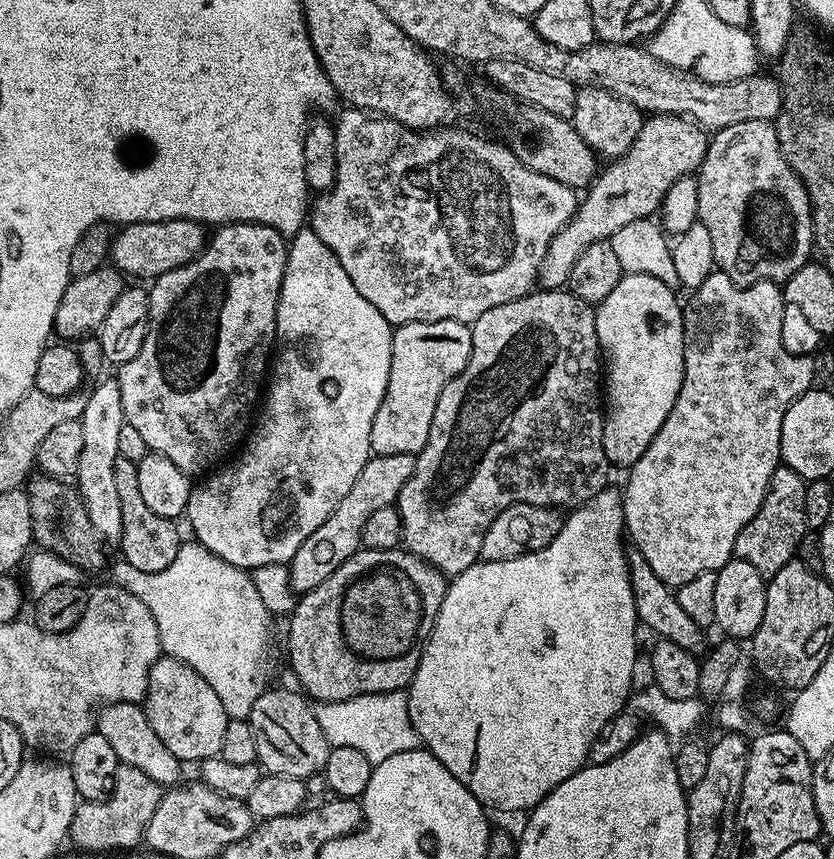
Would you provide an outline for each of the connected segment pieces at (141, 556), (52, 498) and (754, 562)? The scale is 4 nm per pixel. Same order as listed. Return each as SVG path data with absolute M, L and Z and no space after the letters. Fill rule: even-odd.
M121 456L117 458L114 466L114 482L118 485L118 503L122 506L122 538L118 545L119 555L134 570L143 572L157 572L166 570L170 562L178 554L182 537L173 521L162 518L162 514L154 514L146 501L142 499L142 493L138 487L138 470L136 464Z
M47 474L33 475L27 481L26 491L33 522L33 541L45 549L63 555L86 572L98 570L104 564L103 550L105 551L105 549L101 543L98 543L98 538L92 531L88 521L88 511L84 508L77 489L68 487L72 486L69 486L65 481L57 480L55 476ZM56 519L60 519L64 523L60 532L56 532Z
M778 466L768 483L762 506L750 522L738 534L734 556L744 559L758 570L762 577L770 578L782 570L790 561L797 559L796 551L805 533L809 531L804 513L804 499L806 498L806 481L794 470Z

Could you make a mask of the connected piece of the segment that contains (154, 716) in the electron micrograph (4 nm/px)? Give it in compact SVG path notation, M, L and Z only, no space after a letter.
M161 655L148 675L148 692L144 695L142 707L150 726L154 726L154 734L162 738L162 746L181 762L199 762L220 754L228 715L222 710L222 702L218 694L214 694L210 682L190 666L172 656Z

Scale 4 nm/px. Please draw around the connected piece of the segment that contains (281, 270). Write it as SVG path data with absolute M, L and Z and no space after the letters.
M226 224L217 227L213 232L216 233L213 236L211 233L204 249L189 264L178 266L151 281L150 287L147 289L148 333L142 342L142 350L138 350L138 354L134 354L134 358L130 358L130 362L119 365L117 372L120 373L115 373L114 376L122 390L122 410L126 423L134 426L134 430L138 430L138 435L146 441L150 452L157 452L170 458L170 462L174 462L174 466L178 466L178 470L189 474L195 474L195 472L204 474L213 466L219 465L225 459L223 456L232 447L235 449L245 439L246 433L253 423L254 413L257 411L258 401L262 396L262 385L265 383L266 373L269 371L270 361L274 356L274 345L277 343L278 298L282 290L282 278L286 274L286 262L288 261L289 241L278 230L265 224Z

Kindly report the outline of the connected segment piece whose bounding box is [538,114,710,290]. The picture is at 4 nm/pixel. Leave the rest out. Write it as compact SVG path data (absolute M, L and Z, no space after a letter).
M649 115L645 119L642 130L638 130L638 138L634 138L630 150L626 150L626 154L615 157L609 163L612 165L605 172L603 169L597 175L583 193L575 214L568 219L566 226L562 226L562 230L558 230L558 234L554 234L550 246L546 246L546 254L540 263L539 287L544 290L563 289L567 285L568 275L574 262L582 254L582 250L586 250L586 246L594 242L611 240L612 236L618 234L618 230L622 230L622 226L628 225L629 222L649 219L659 209L670 186L674 186L678 178L691 176L699 169L700 163L704 161L709 139L709 133L705 129L692 120L684 119L683 116Z

